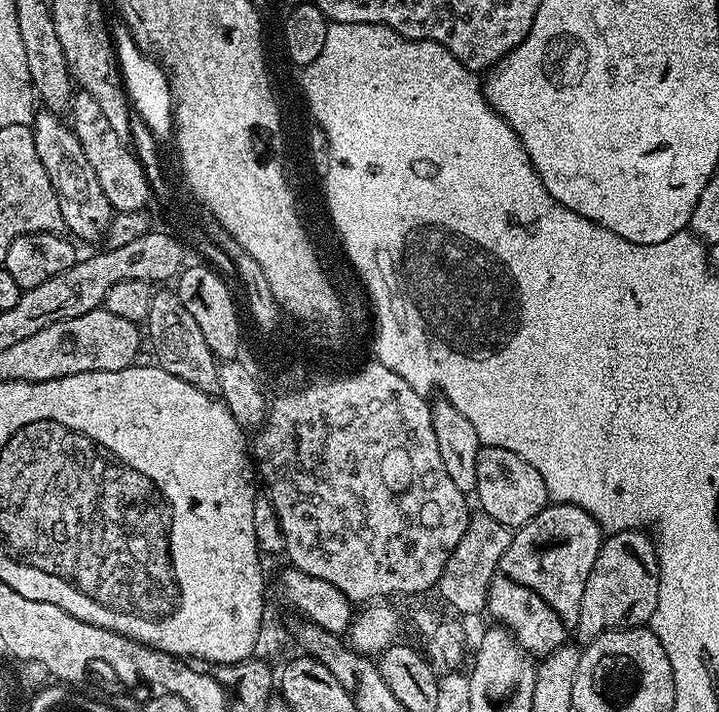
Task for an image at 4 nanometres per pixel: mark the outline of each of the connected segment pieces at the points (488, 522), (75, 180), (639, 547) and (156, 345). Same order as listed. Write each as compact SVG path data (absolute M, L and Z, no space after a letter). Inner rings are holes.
M477 511L469 515L468 525L450 558L444 567L444 573L440 576L438 593L456 612L464 616L472 616L475 612L483 613L488 606L488 591L490 582L496 573L498 562L502 554L512 541L512 532L502 522L490 518L490 514Z
M47 110L37 111L32 119L30 127L34 134L34 146L38 146L38 158L42 158L42 164L46 166L46 172L50 174L52 184L56 187L65 229L77 241L96 240L99 236L101 239L107 233L114 209L98 182L98 174L94 174L94 166L90 166L90 158L86 158L86 150L82 150L71 127L60 120L63 119L57 113Z
M647 531L611 533L601 543L586 590L582 594L582 610L574 633L581 645L614 628L643 628L651 621L658 606L660 577L656 565L656 545Z
M153 291L150 302L150 314L146 321L146 340L152 343L152 352L156 355L155 363L162 370L174 374L174 378L182 378L182 382L190 382L198 390L209 394L220 391L218 378L219 365L215 354L206 346L206 337L198 327L198 321L190 315L190 310L182 306L175 291Z

